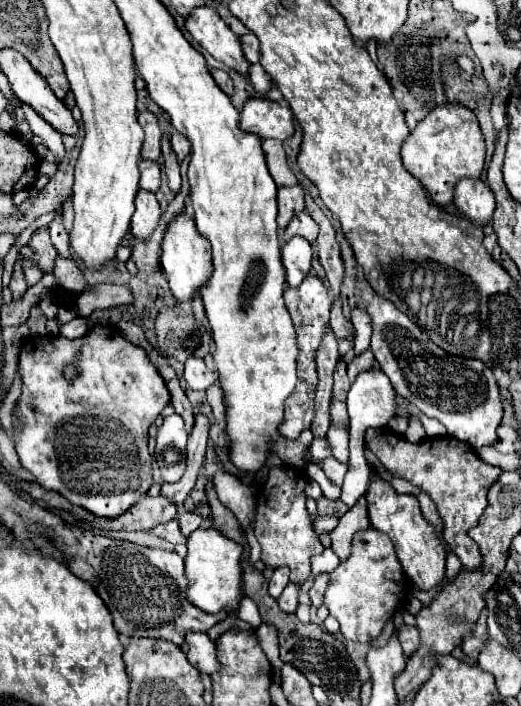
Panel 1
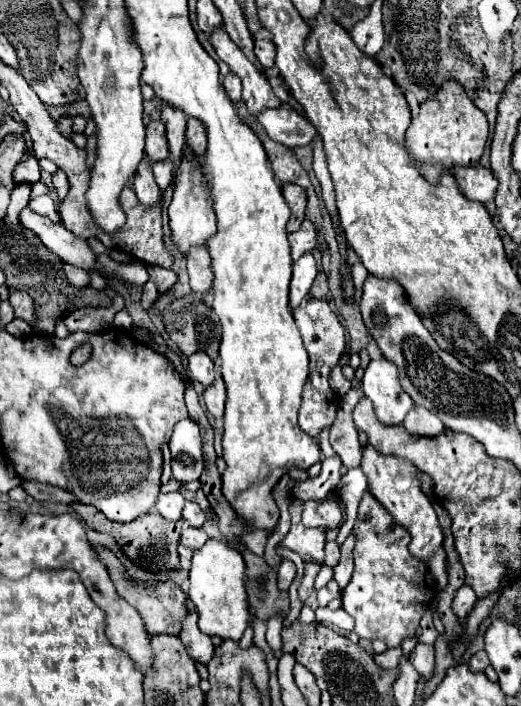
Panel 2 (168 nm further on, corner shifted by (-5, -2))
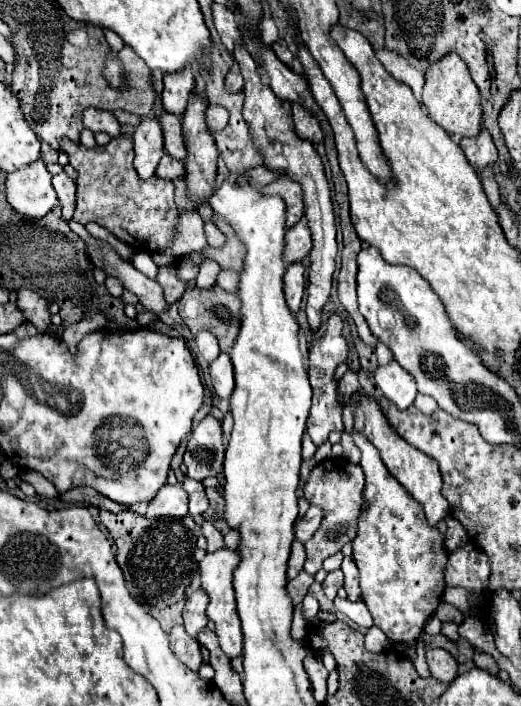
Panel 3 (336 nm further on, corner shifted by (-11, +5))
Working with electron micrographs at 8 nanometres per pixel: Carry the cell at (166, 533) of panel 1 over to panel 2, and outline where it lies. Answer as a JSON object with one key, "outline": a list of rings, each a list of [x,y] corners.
{"outline":[[[185,525],[183,531],[181,531],[179,543],[185,545],[185,547],[189,547],[189,549],[201,549],[207,539],[209,539],[209,537],[207,537],[207,533],[205,533],[203,529],[193,529],[193,527]]]}

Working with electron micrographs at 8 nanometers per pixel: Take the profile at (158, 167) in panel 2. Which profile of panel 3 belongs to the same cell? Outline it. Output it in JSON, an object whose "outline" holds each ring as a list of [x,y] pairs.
{"outline":[[[165,154],[157,166],[157,172],[155,172],[159,178],[165,178],[165,180],[177,180],[177,178],[183,178],[183,162]]]}

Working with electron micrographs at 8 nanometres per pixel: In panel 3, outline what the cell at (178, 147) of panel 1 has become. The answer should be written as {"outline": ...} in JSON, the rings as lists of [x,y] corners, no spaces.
{"outline":[[[209,106],[207,108],[207,126],[209,130],[215,134],[215,132],[221,132],[229,122],[229,112],[223,108],[223,106]]]}

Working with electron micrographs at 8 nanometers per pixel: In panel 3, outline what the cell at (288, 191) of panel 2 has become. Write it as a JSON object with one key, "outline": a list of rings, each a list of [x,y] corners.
{"outline":[[[279,178],[279,180],[263,186],[261,192],[271,194],[271,196],[281,196],[285,200],[287,228],[291,228],[293,224],[299,222],[299,218],[303,218],[303,198],[301,198],[301,188],[297,182],[287,180],[287,178]]]}

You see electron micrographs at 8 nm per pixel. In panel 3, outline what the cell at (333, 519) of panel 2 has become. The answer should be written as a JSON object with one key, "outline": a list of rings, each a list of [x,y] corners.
{"outline":[[[309,506],[305,516],[301,516],[295,526],[295,538],[299,538],[301,542],[307,542],[319,528],[321,520],[323,520],[323,510],[319,506]]]}

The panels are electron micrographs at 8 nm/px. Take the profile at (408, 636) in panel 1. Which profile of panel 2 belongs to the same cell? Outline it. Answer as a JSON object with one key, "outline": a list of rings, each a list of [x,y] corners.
{"outline":[[[417,643],[417,647],[411,651],[411,663],[413,663],[413,667],[421,673],[423,679],[429,679],[431,673],[433,673],[433,665],[435,665],[433,645]]]}

